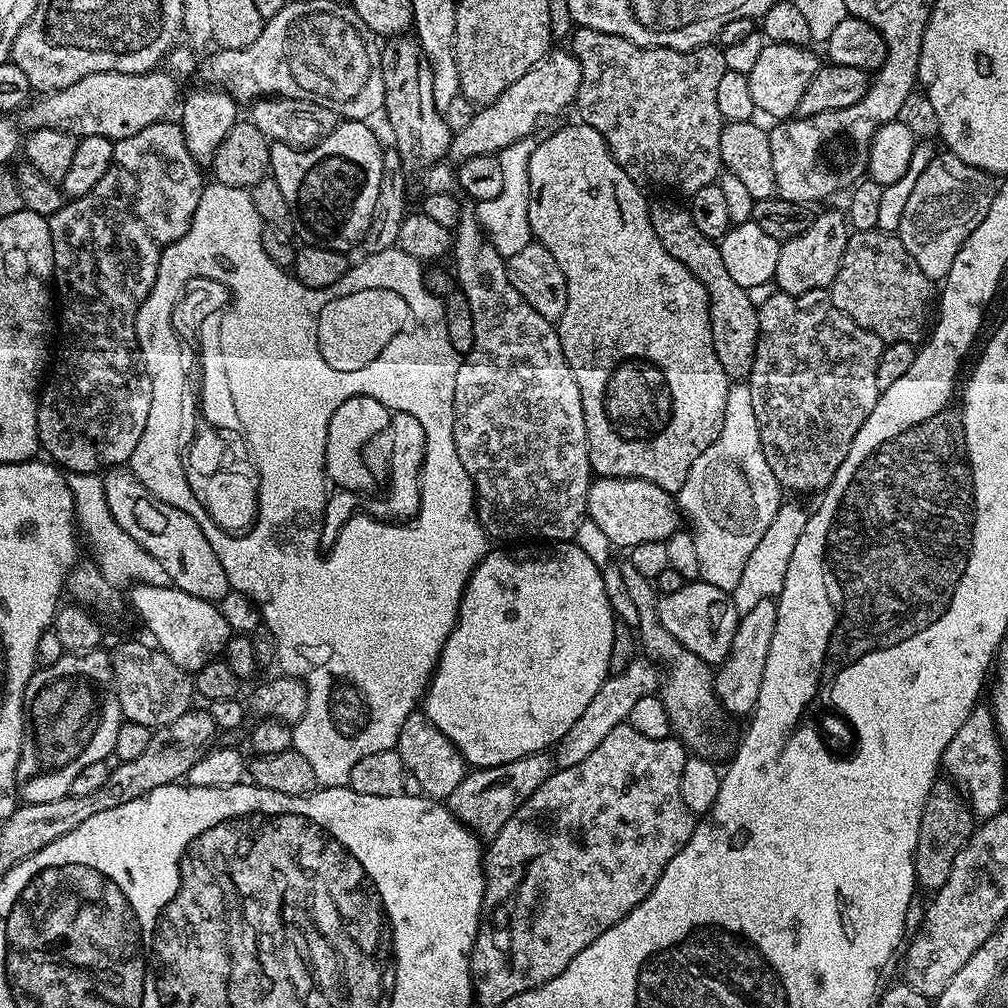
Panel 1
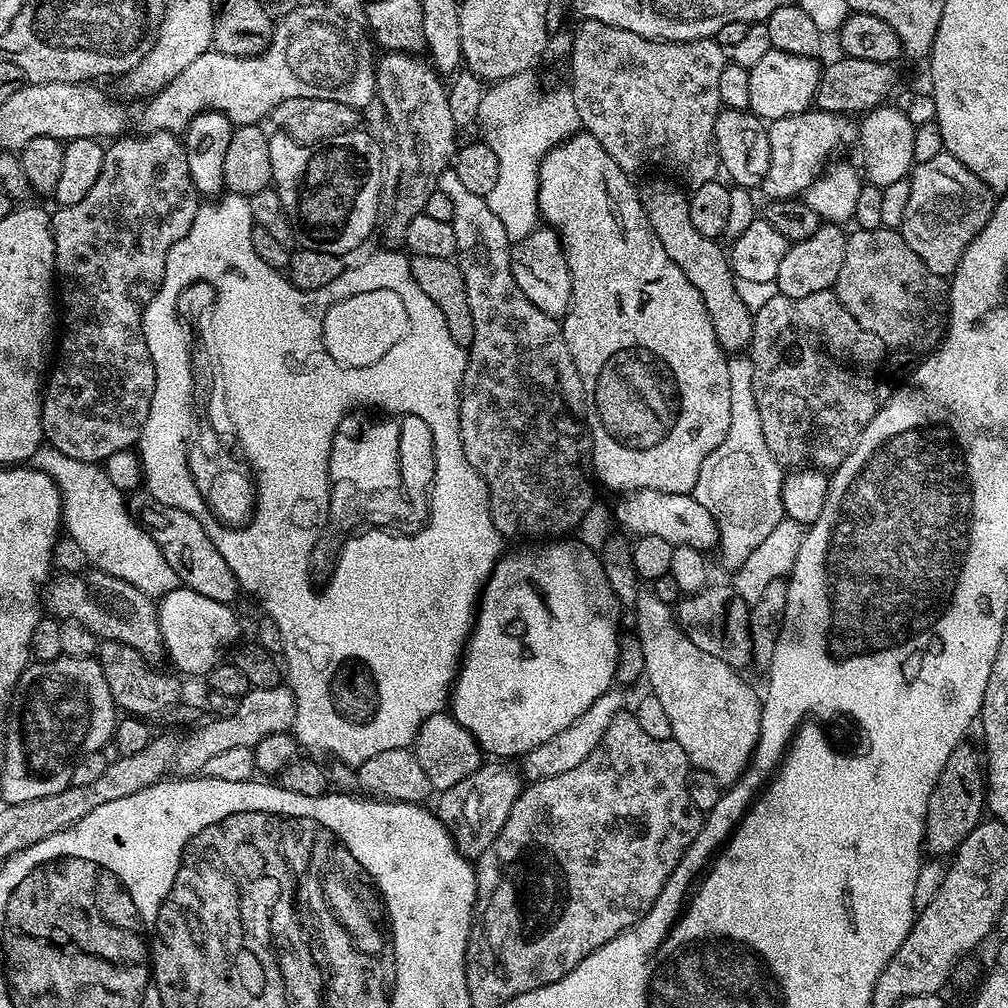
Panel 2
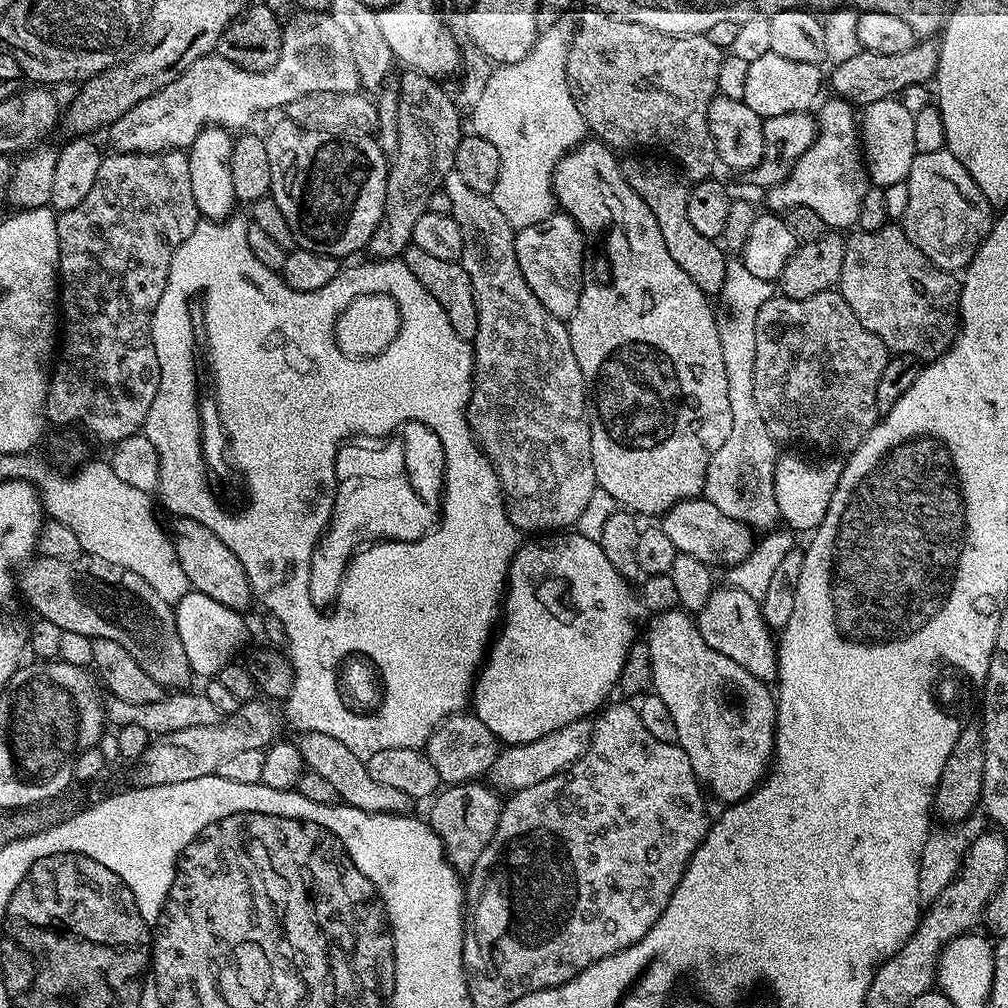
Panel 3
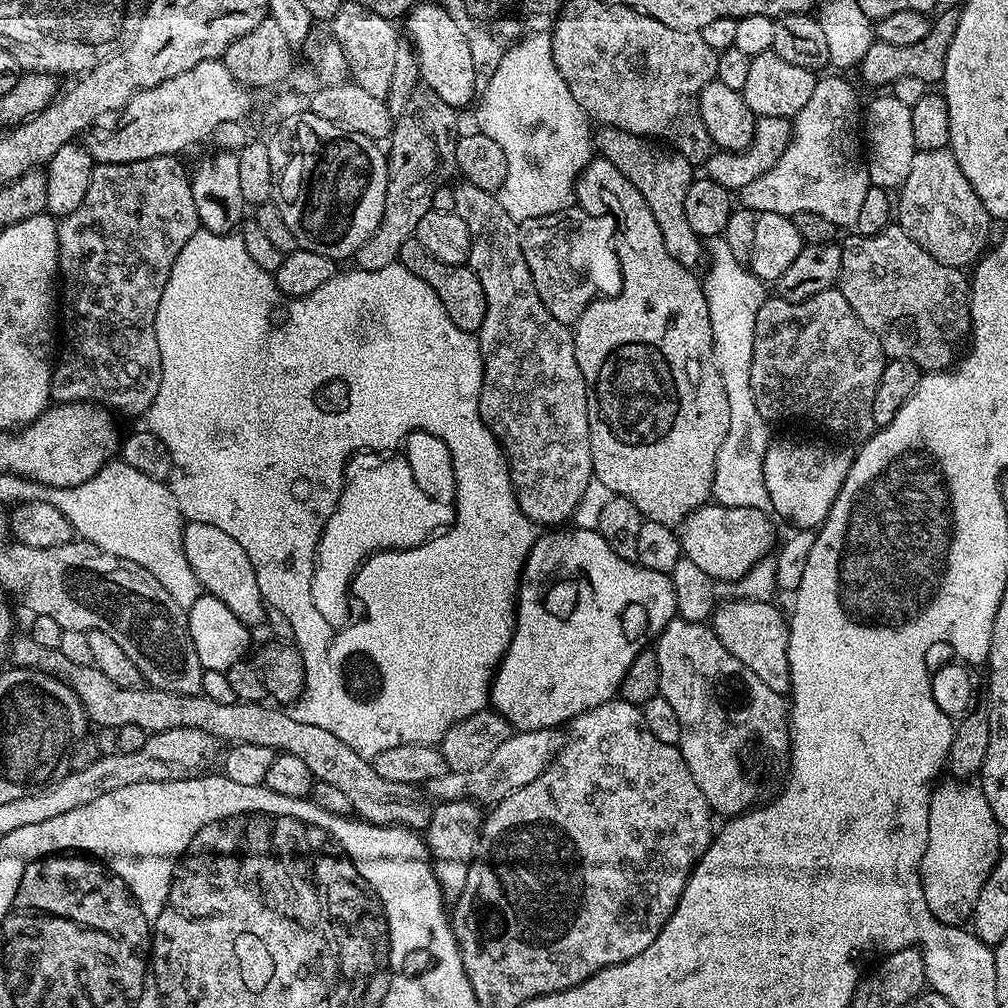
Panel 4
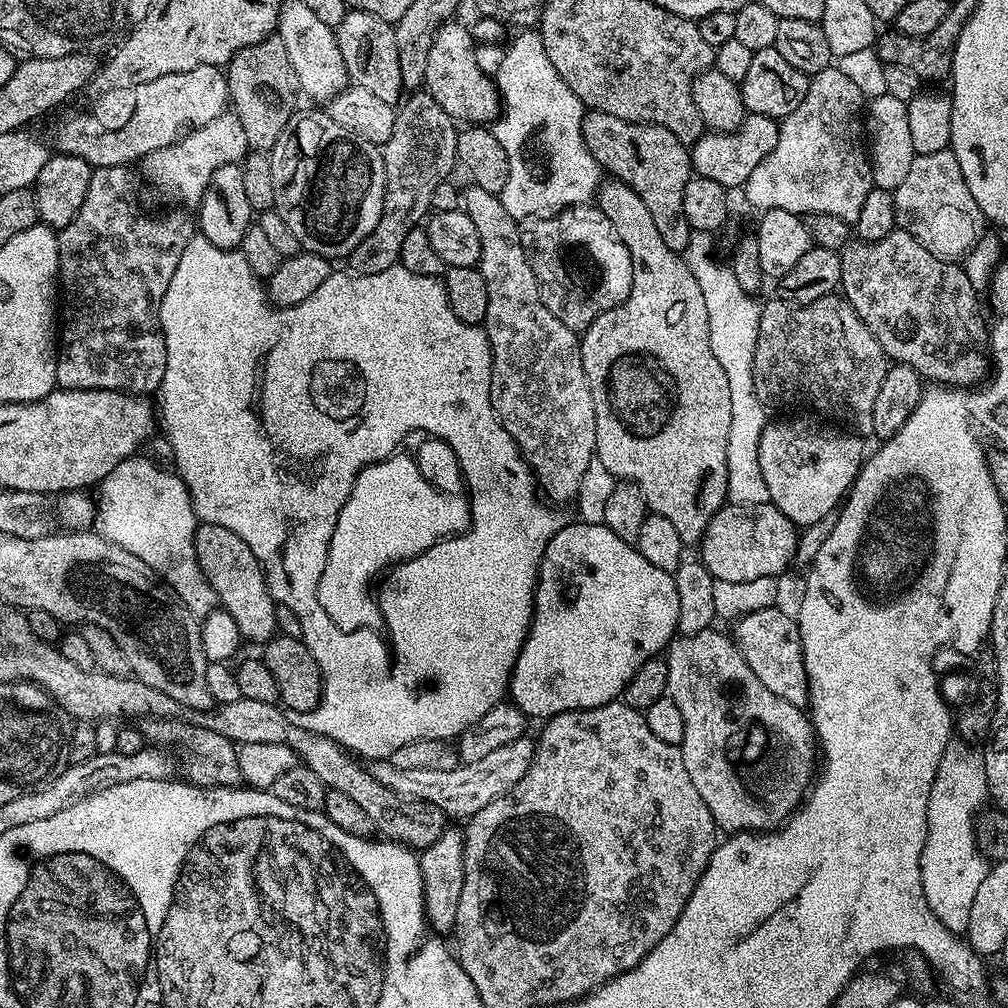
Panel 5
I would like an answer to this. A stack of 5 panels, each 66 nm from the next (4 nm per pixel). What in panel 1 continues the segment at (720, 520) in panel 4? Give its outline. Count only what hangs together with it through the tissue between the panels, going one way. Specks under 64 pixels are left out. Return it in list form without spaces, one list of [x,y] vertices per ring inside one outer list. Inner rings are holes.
[[[625,476],[593,479],[588,491],[586,516],[598,524],[609,539],[611,547],[616,550],[631,550],[642,542],[667,541],[682,528],[682,513],[669,492],[654,486],[654,482]]]

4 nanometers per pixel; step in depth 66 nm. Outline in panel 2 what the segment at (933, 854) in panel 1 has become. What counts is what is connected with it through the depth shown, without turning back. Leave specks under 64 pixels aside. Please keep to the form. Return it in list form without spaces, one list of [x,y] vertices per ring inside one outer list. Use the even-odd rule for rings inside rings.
[[[960,744],[952,751],[950,758],[946,758],[946,766],[942,766],[942,774],[938,774],[938,782],[930,794],[924,848],[932,851],[936,858],[951,857],[966,834],[980,825],[986,812],[986,772],[982,767],[981,753],[976,753],[970,744]]]

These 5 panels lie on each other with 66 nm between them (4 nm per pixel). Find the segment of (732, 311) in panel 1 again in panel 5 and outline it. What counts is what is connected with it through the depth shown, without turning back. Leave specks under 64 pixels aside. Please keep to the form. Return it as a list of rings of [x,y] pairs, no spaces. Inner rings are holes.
[[[591,110],[585,111],[580,133],[584,145],[600,163],[601,169],[609,177],[630,186],[630,190],[634,190],[634,194],[646,202],[646,210],[650,210],[654,226],[658,234],[662,234],[662,242],[666,242],[670,250],[683,253],[693,233],[682,210],[682,194],[686,194],[686,182],[694,175],[689,145],[674,138],[670,130],[657,124],[635,124],[614,118],[614,114]]]

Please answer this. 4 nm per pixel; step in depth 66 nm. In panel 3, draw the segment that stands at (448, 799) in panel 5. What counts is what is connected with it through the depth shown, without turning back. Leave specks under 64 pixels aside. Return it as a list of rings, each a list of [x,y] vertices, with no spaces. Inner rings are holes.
[[[591,719],[575,720],[570,726],[562,726],[562,730],[554,730],[554,734],[534,738],[534,742],[505,747],[492,764],[491,787],[504,794],[521,792],[530,786],[538,786],[538,782],[546,782],[546,778],[554,778],[554,774],[565,772],[587,750],[593,727]]]

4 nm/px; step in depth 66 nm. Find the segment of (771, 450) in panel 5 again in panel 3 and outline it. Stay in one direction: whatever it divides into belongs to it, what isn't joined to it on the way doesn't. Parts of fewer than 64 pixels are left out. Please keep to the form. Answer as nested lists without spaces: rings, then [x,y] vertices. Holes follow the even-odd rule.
[[[784,455],[777,459],[774,470],[774,498],[778,498],[780,520],[788,523],[787,527],[793,533],[811,534],[816,531],[822,518],[826,518],[826,510],[830,510],[830,498],[834,498],[838,478],[844,469],[843,463],[836,460],[807,460],[804,456]]]

